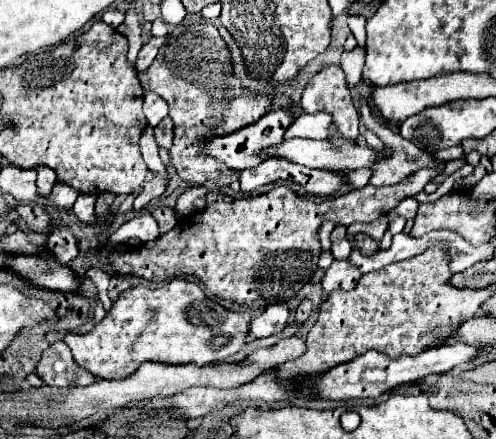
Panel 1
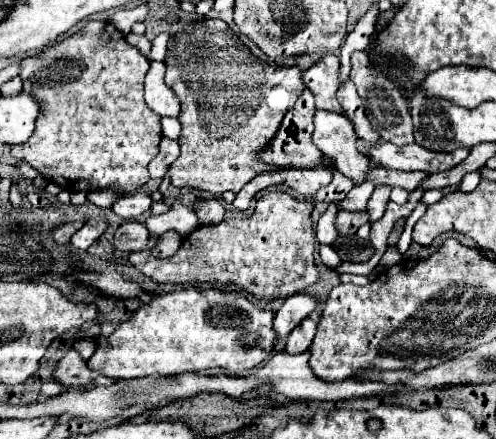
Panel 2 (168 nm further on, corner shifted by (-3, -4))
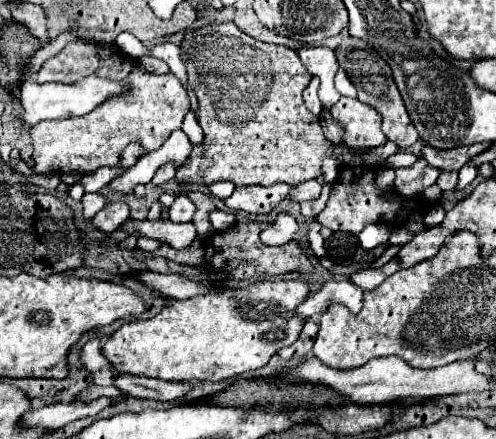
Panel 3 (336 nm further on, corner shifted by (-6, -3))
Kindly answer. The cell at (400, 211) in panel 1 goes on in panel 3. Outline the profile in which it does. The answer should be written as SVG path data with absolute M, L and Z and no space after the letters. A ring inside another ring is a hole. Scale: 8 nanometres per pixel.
M467 163L467 165L459 171L459 185L457 185L457 189L465 189L465 187L467 187L475 177L477 177L477 171L479 171L477 165Z

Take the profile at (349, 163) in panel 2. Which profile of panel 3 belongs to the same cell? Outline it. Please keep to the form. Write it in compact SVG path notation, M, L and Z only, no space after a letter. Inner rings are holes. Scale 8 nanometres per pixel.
M323 111L323 117L321 117L321 127L323 127L323 133L325 133L325 137L331 141L331 143L339 143L341 141L341 133L343 133L343 129L341 129L341 125L339 123L335 123L333 119L331 119L331 115L329 115L329 111Z

